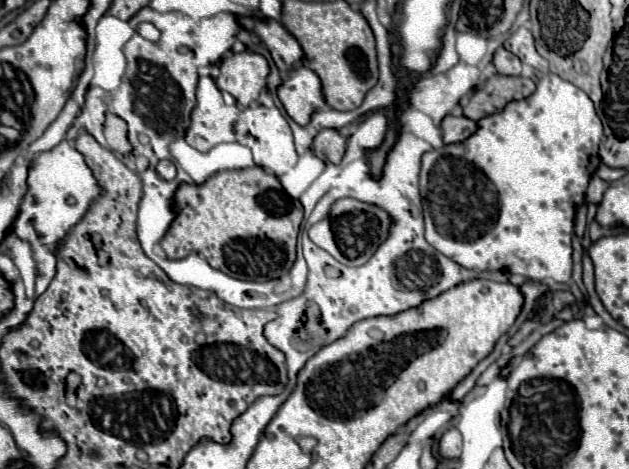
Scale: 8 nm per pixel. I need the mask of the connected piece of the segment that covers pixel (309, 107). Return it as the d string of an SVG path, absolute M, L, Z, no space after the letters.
M297 65L283 77L281 85L277 87L277 95L287 115L299 125L307 125L311 113L325 105L321 81L305 65Z

